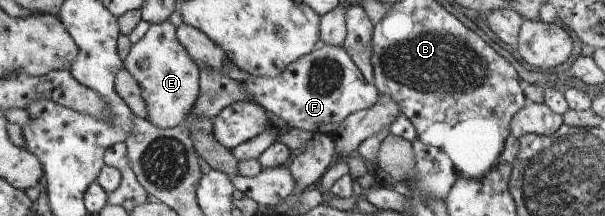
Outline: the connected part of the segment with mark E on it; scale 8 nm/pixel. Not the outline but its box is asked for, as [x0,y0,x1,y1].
[124,20,200,129]

